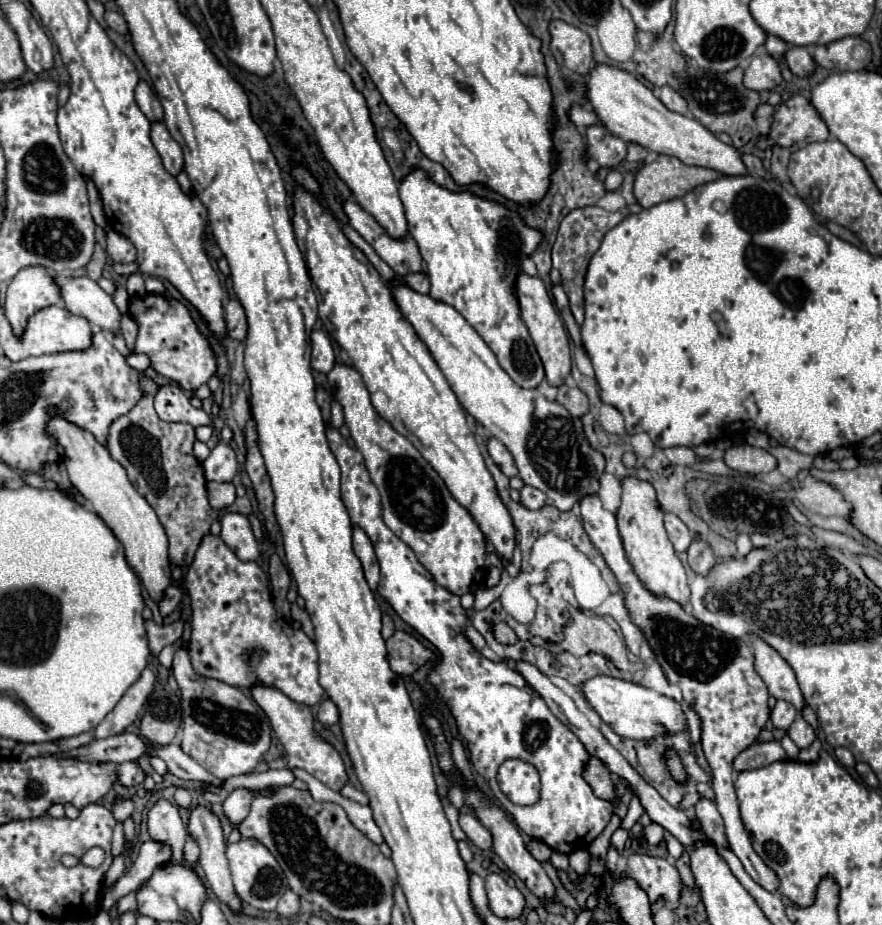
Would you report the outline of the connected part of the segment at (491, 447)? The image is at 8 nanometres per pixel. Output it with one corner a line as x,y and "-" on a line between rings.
490,437
488,441
488,451
490,451
490,457
494,459
494,463
502,469
504,475
508,477
516,477
518,475
518,469
516,469
516,463
514,463
514,457
512,453
494,437

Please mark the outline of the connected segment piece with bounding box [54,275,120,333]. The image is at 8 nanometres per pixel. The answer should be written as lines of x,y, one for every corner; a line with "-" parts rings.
56,275
54,283
60,291
64,307
70,313
88,319
92,325
98,325
104,331
120,331
120,311
116,309
112,297
104,293
96,281
88,277

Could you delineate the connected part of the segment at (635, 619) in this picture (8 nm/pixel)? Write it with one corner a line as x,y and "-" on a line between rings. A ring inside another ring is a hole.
584,497
584,501
580,501
580,511
584,517
584,529
592,545
600,551
600,555
604,557
604,561
608,563
610,571
614,573
616,581
622,587
624,605
628,609
632,623
642,631
642,635
650,643
656,655
656,661
660,663
668,683
680,687
682,701
688,703
702,721
700,725
702,749
712,769
712,777
714,777
712,789
716,793
716,807
726,823
726,837
728,837
730,849
736,853
746,873
758,885
762,885
770,893
776,893
780,887
780,879
752,849
752,841
738,813
738,801
736,801
734,781
732,781
734,757
756,741
762,727
770,719
770,707
768,707
770,693
762,677
754,669
754,653
750,643
704,625
692,613
688,613
680,603
672,601
670,597
648,591
644,583
638,579
638,575
634,573
628,559
624,557
624,547
618,535
614,515
602,507
602,501
598,497

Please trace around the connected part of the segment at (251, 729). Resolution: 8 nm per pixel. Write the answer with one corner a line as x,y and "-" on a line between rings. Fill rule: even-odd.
186,649
176,651
172,669
182,693
184,753
196,759
204,769
208,769
212,775
220,779
252,773
270,749
272,729
266,713
238,687
198,675
190,665

